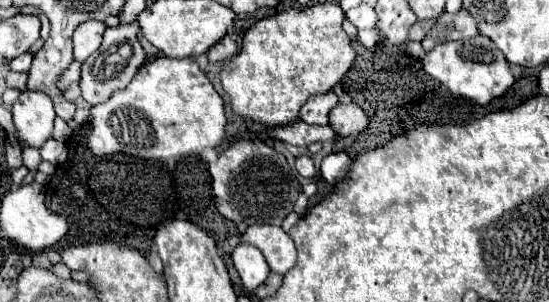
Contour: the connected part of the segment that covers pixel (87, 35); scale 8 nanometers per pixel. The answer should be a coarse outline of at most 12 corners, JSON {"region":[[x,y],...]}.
{"region":[[87,20],[73,34],[73,56],[85,62],[99,48],[105,24]]}

